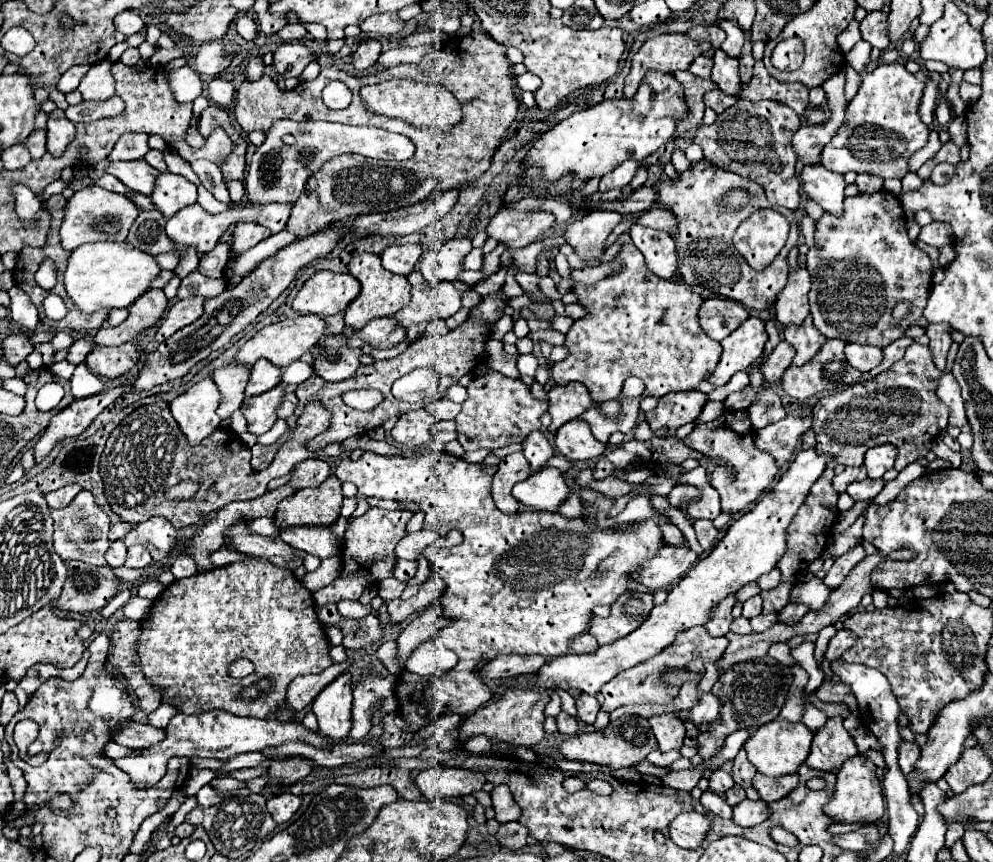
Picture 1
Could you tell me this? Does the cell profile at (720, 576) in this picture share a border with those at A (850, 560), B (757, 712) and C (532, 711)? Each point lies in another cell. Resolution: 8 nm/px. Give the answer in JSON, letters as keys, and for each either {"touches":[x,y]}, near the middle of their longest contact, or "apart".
{"A":"apart","B":"apart","C":{"touches":[540,689]}}

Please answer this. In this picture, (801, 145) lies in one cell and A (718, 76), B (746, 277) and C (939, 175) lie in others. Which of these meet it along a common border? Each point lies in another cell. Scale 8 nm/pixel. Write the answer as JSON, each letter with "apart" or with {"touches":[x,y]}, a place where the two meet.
{"A":"apart","B":"apart","C":"apart"}

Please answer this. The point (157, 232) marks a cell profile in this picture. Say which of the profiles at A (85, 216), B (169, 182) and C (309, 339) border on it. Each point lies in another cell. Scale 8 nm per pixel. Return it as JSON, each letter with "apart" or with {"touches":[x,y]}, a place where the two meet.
{"A":{"touches":[132,225]},"B":{"touches":[161,213]},"C":"apart"}

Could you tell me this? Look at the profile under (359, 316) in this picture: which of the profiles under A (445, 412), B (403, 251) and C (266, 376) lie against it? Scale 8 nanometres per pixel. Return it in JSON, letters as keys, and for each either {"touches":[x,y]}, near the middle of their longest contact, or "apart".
{"A":"apart","B":{"touches":[390,270]},"C":"apart"}

